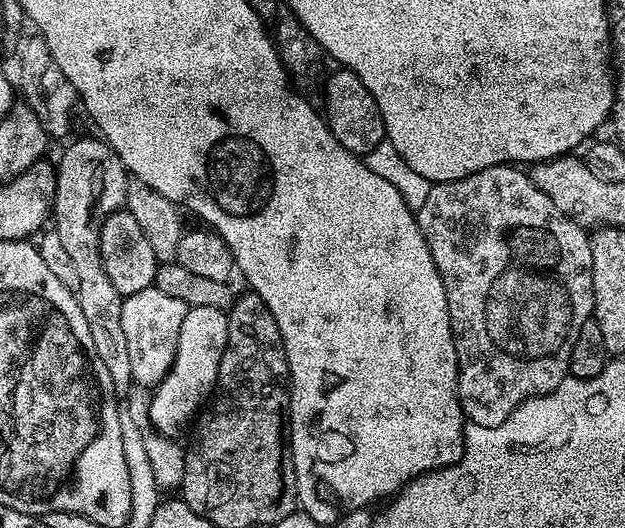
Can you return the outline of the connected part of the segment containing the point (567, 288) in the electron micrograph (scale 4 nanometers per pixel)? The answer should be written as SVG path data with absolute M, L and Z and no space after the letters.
M494 164L491 168L481 170L477 174L469 174L460 180L444 180L432 183L429 195L417 210L417 219L421 234L427 239L429 250L433 254L433 262L441 274L441 282L447 291L449 302L449 318L455 339L455 353L459 363L459 404L463 408L464 417L477 426L501 426L517 406L534 396L544 396L568 379L569 354L573 354L573 342L577 342L577 333L587 320L592 319L595 311L593 298L593 254L588 233L575 221L570 220L541 190L535 188L530 175L522 172L522 167L511 164Z

